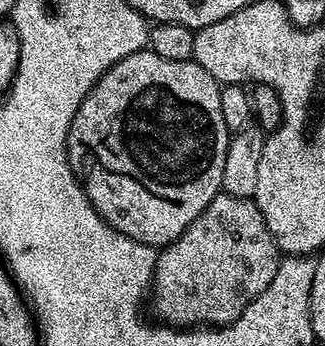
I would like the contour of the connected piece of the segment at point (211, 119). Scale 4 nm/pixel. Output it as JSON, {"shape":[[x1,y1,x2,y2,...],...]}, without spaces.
{"shape":[[144,49,117,61,117,65,110,67,97,81,97,85,93,85,93,89,87,94,85,101,81,101,81,105,73,117,73,125,69,125,67,160,74,169,75,176,83,184,83,192,89,197,93,209,97,209,97,213,113,229,125,233,125,237,133,237,133,241,141,241,156,249,162,249,168,243,172,243,174,239,179,238,181,232,206,209,209,201,213,201,213,197,220,194,223,185,221,172,225,170,229,138,225,117,221,117,220,86,212,75,205,73,205,69,201,69,201,65,191,59,165,61,165,57,157,57,157,53]]}

